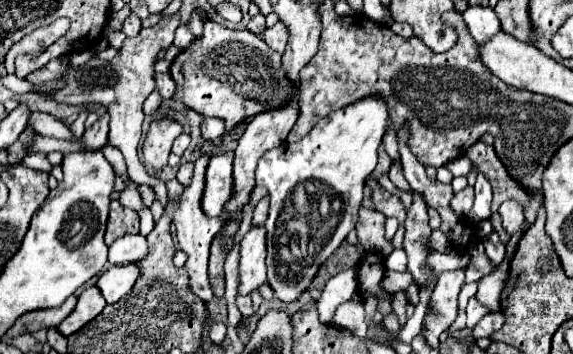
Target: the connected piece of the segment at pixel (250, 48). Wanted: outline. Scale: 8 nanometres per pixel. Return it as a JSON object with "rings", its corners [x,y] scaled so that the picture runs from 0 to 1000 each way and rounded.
{"rings":[[[356,56],[353,102],[339,107],[297,186],[297,215],[307,232],[300,277],[353,328],[387,333],[394,367],[405,367],[415,345],[492,299],[506,277],[506,232],[489,198],[489,158],[489,147],[468,141],[468,124],[433,85],[401,85],[380,62]]]}

